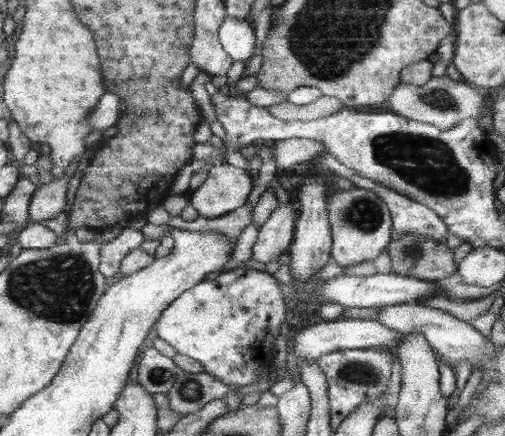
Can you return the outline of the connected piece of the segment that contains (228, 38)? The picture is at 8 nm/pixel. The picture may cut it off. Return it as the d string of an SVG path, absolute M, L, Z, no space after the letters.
M230 17L220 30L220 39L233 60L242 63L251 61L257 55L257 33L252 21Z

